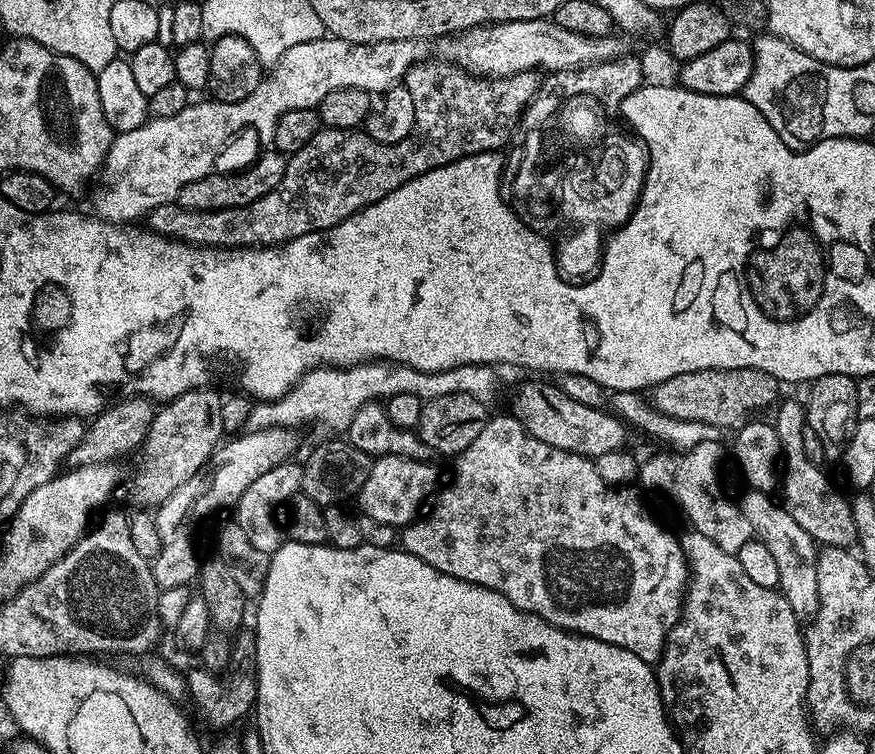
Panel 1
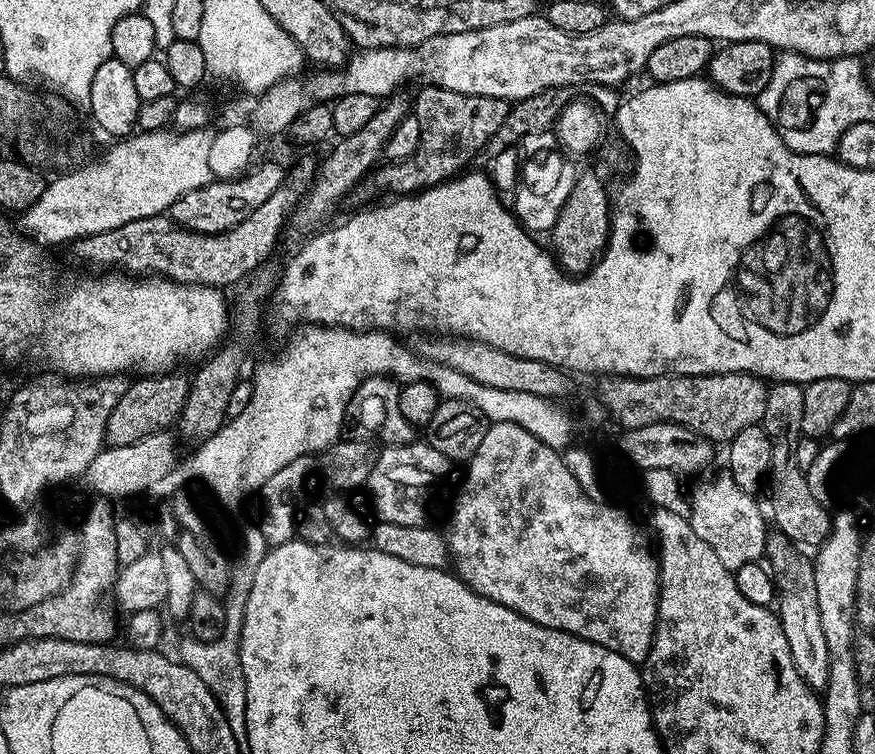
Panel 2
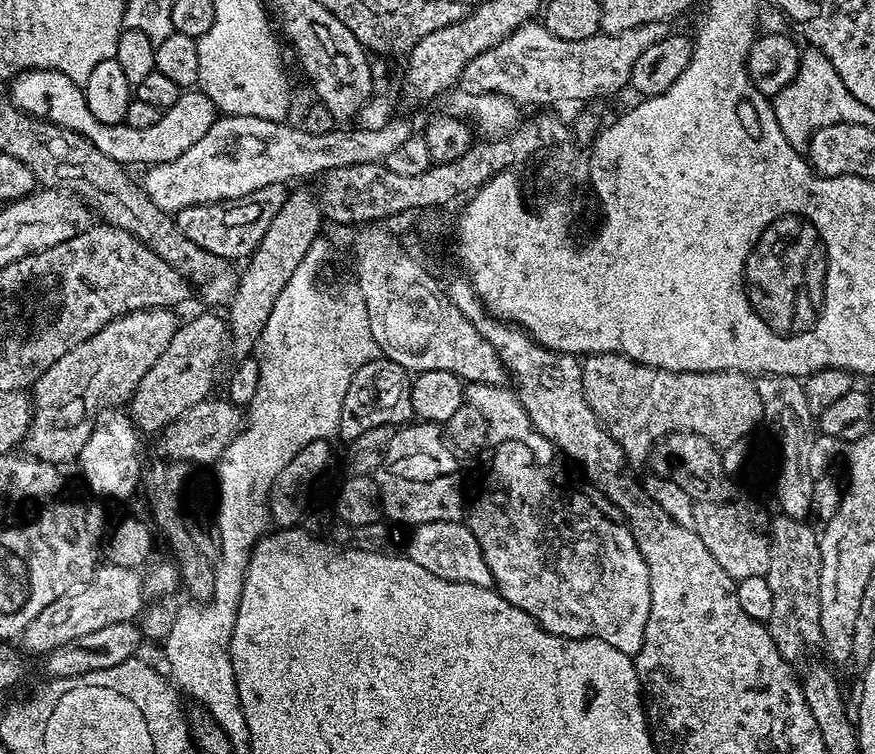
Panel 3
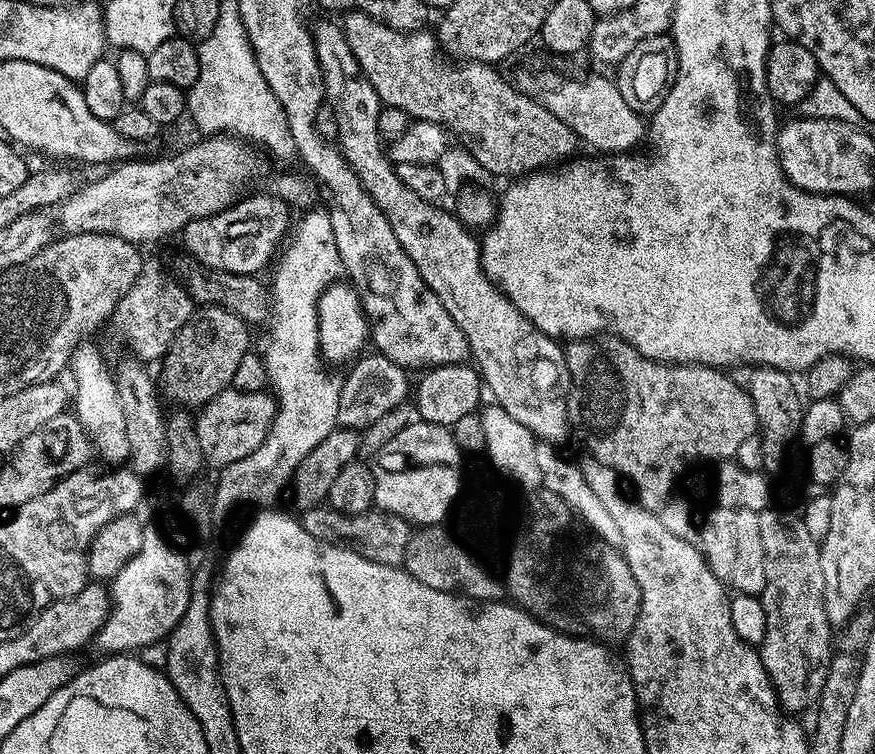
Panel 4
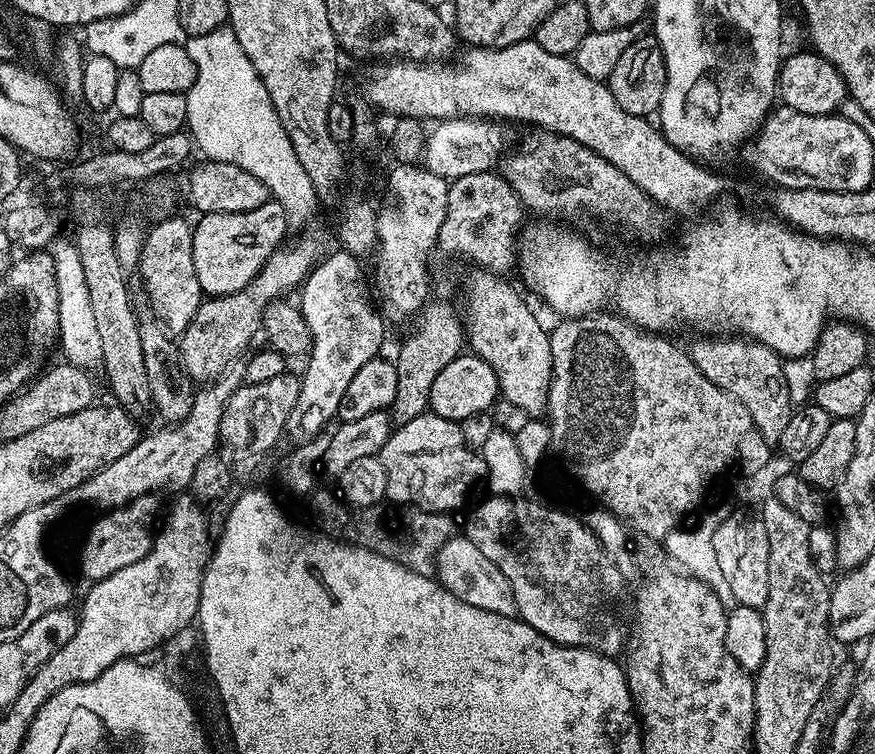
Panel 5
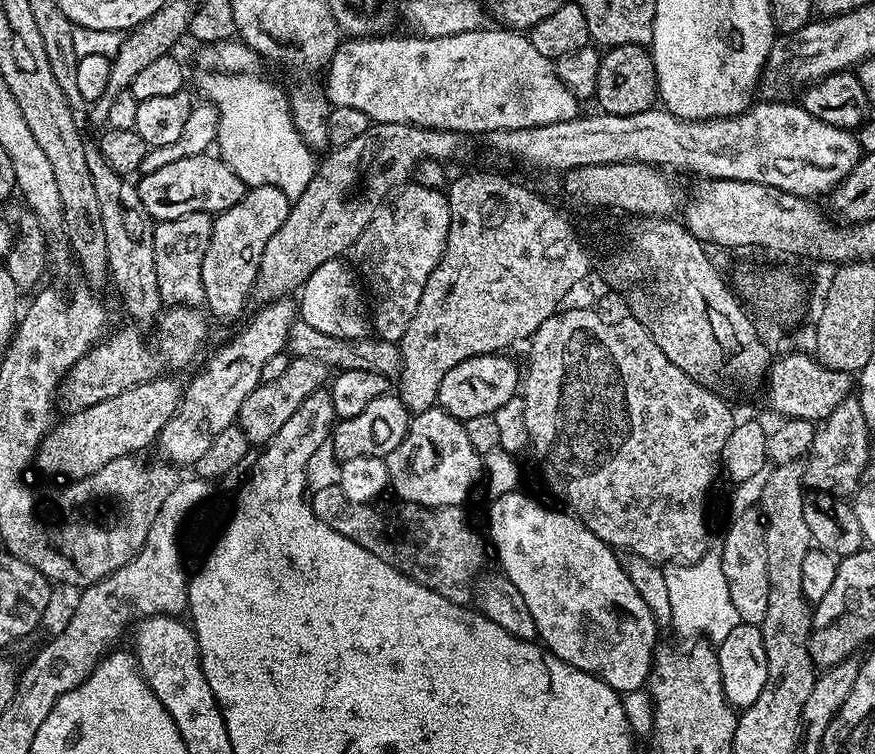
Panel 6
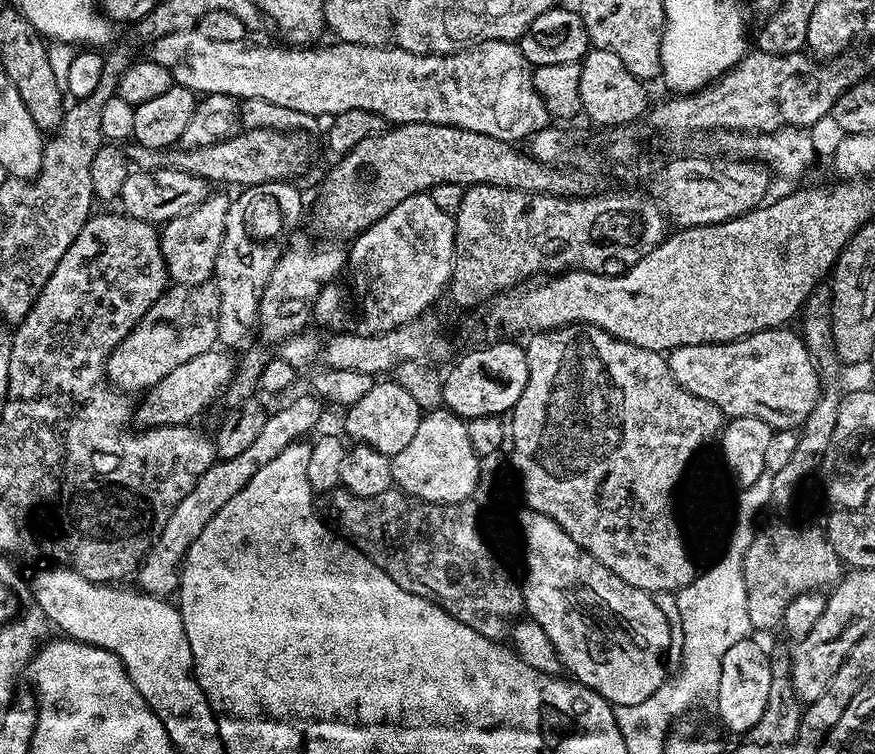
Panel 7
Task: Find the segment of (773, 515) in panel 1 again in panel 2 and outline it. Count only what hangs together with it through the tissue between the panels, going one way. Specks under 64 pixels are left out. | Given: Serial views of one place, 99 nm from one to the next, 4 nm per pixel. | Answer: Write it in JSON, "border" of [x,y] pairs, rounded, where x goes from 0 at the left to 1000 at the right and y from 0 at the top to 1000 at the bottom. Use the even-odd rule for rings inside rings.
{"border":[[[890,703],[879,704],[878,718],[873,725],[877,752],[880,755],[889,786],[889,816],[894,825],[894,841],[898,841],[898,853],[903,855],[903,873],[907,873],[907,883],[914,898],[929,915],[941,915],[946,911],[949,894],[949,862],[944,862],[944,840],[939,836],[939,814],[935,809],[935,782],[930,777],[929,744],[918,737],[915,728],[906,721]]]}

